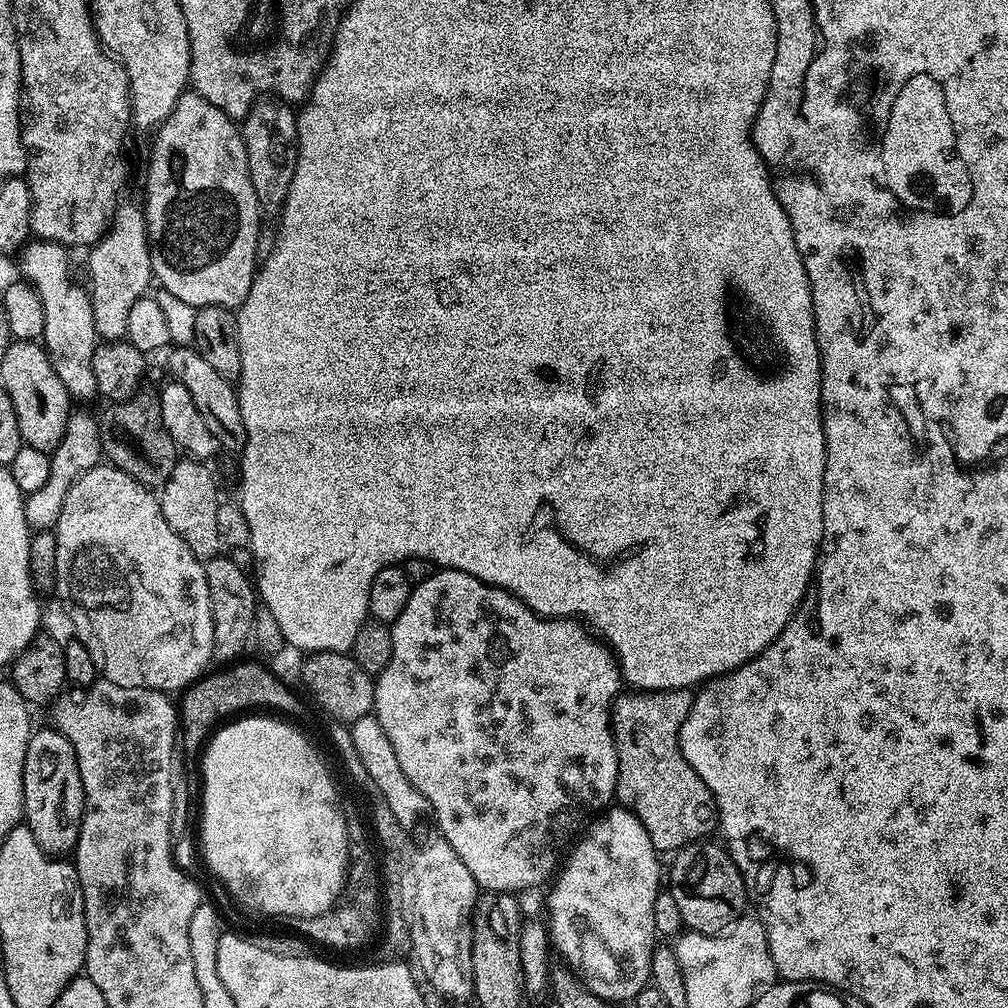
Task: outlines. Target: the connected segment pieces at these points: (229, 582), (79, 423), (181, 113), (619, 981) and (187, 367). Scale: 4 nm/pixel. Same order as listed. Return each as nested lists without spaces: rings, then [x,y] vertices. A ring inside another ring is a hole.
[[[224,554],[204,564],[206,586],[210,590],[210,606],[212,607],[212,621],[214,622],[214,650],[213,661],[218,664],[228,664],[239,656],[254,636],[254,625],[258,615],[258,592],[254,587],[254,580],[248,576],[232,560],[227,560]]]
[[[73,411],[66,422],[66,434],[62,442],[50,455],[50,478],[46,478],[45,484],[39,490],[27,493],[24,498],[26,522],[29,529],[36,532],[55,529],[58,514],[62,514],[62,502],[66,502],[66,494],[70,494],[70,486],[74,486],[74,482],[82,473],[89,472],[101,463],[100,426],[97,417]]]
[[[188,90],[178,98],[174,110],[155,132],[142,203],[155,283],[160,283],[163,291],[174,294],[174,298],[190,302],[194,309],[206,306],[239,309],[246,294],[250,294],[250,286],[258,271],[256,247],[260,244],[262,217],[258,194],[254,194],[254,182],[250,182],[250,166],[241,129],[237,121],[218,110],[218,106],[206,102],[206,98],[194,90]]]
[[[613,807],[596,819],[591,821],[592,829],[588,833],[585,831],[575,841],[576,849],[574,844],[567,853],[566,863],[555,877],[556,885],[553,886],[552,893],[546,896],[546,912],[548,908],[549,914],[552,915],[546,920],[548,935],[555,955],[557,952],[569,964],[565,965],[573,977],[599,1000],[632,1002],[637,994],[650,984],[652,949],[658,944],[654,908],[656,897],[662,892],[661,857],[650,834],[646,834],[646,826],[642,826],[639,818],[627,808]]]
[[[190,346],[175,347],[168,356],[169,371],[177,374],[180,382],[186,386],[192,400],[195,402],[198,411],[203,416],[210,432],[217,438],[219,445],[224,449],[232,450],[235,454],[241,453],[245,446],[246,430],[242,422],[239,393],[235,385],[224,378],[215,370],[210,362],[202,358],[200,352],[197,352]]]

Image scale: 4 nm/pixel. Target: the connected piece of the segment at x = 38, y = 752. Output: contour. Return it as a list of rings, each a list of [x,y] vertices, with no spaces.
[[[37,727],[26,746],[22,820],[43,852],[53,858],[64,858],[78,842],[80,823],[84,817],[84,787],[74,746],[70,746],[70,742],[55,727],[47,727]]]

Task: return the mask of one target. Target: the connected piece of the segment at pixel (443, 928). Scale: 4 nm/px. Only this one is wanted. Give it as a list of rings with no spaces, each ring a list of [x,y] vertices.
[[[433,834],[420,849],[413,851],[410,856],[410,872],[416,881],[410,888],[410,904],[412,900],[412,933],[411,955],[416,956],[426,979],[432,983],[436,992],[449,996],[452,1000],[464,1000],[473,995],[472,991],[472,914],[478,903],[478,885],[474,874],[466,870],[466,862],[454,854],[450,842],[439,834]]]

